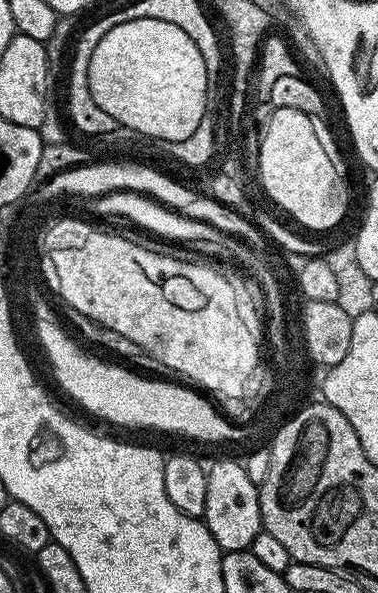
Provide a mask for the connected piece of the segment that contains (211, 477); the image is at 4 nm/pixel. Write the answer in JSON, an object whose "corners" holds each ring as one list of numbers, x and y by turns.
{"corners":[[230,458,209,463,206,479,208,496,204,500,204,521,216,544,223,552,249,550,252,540,256,540,256,536,263,533,258,499,260,487,248,480,248,472,241,461,233,462]]}

